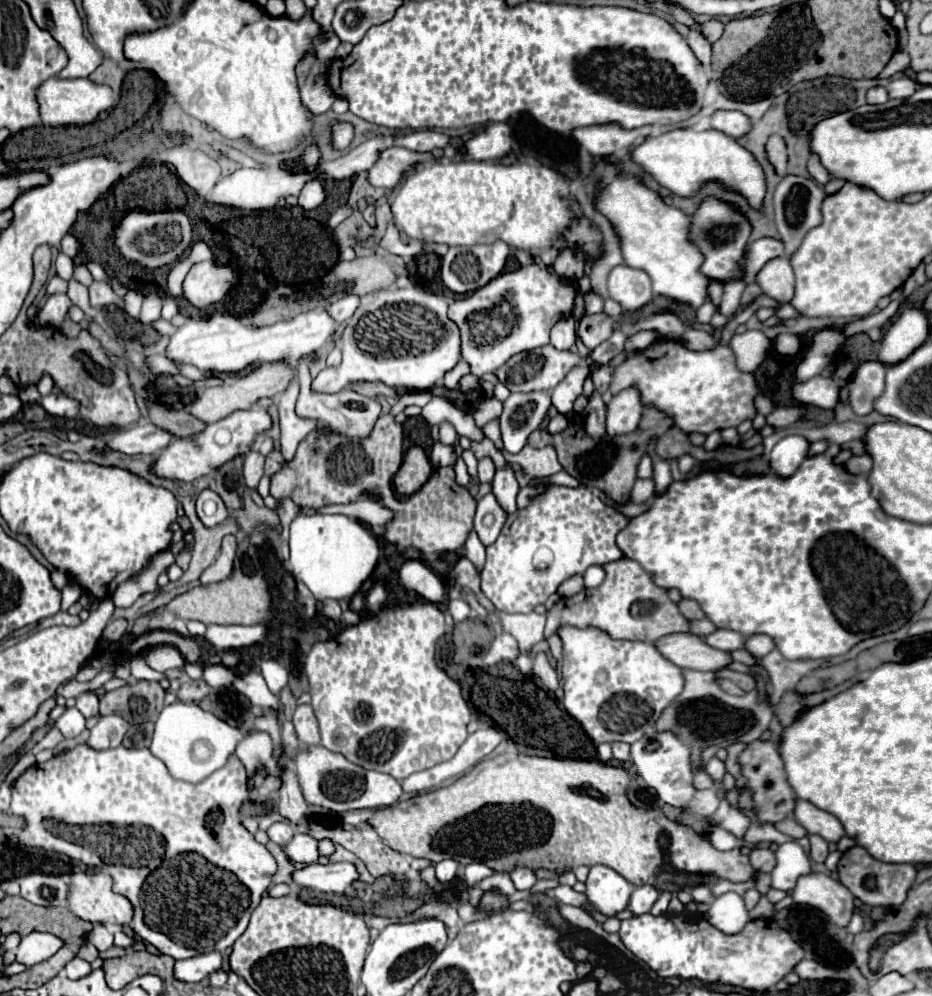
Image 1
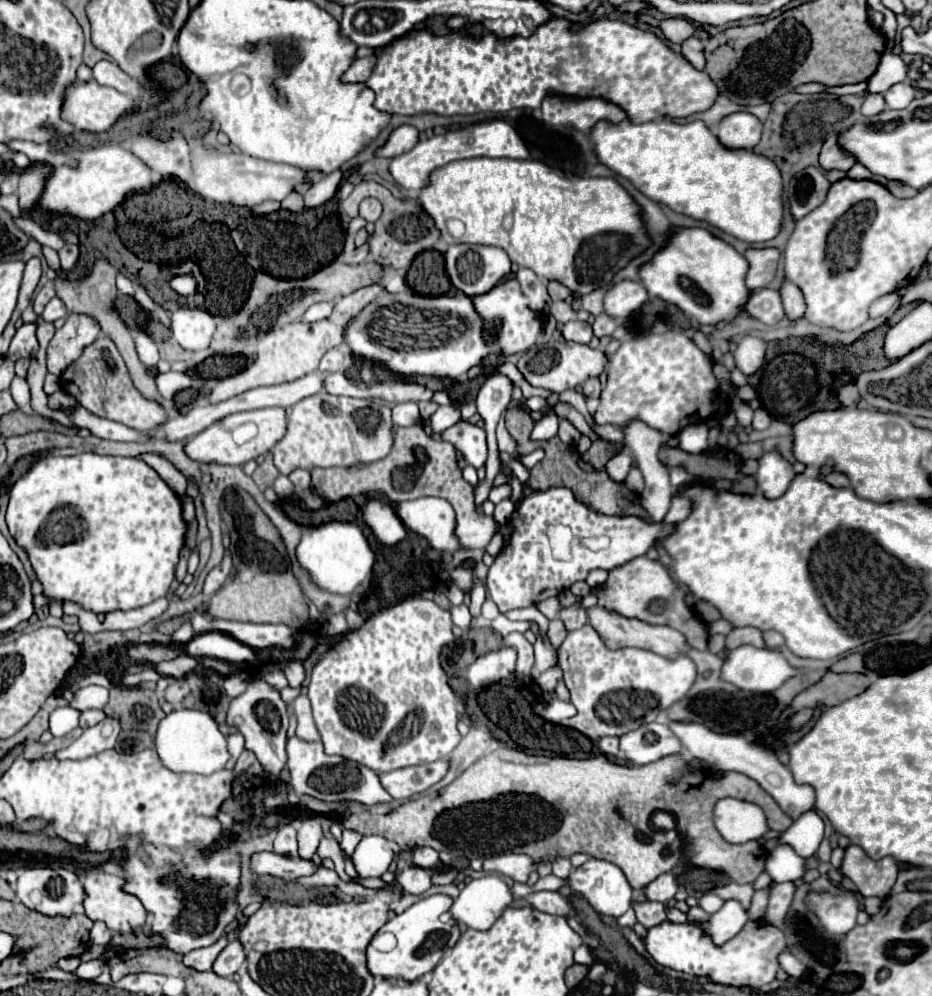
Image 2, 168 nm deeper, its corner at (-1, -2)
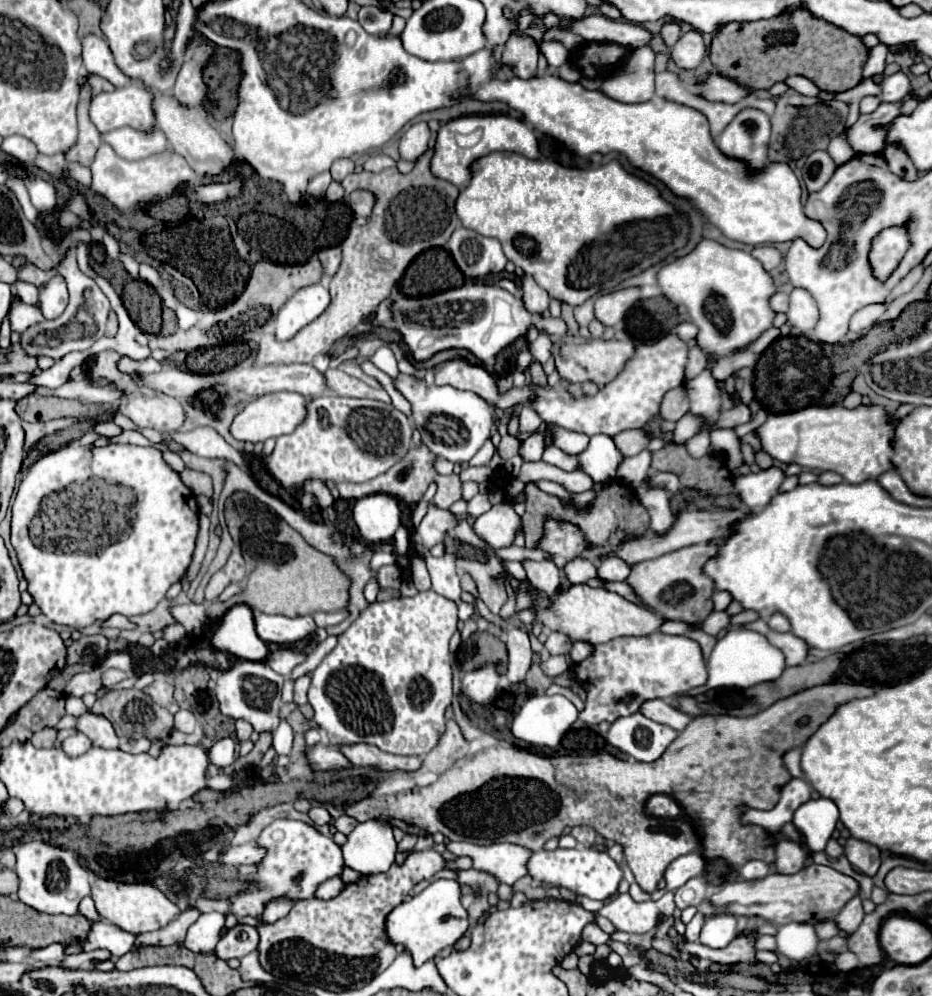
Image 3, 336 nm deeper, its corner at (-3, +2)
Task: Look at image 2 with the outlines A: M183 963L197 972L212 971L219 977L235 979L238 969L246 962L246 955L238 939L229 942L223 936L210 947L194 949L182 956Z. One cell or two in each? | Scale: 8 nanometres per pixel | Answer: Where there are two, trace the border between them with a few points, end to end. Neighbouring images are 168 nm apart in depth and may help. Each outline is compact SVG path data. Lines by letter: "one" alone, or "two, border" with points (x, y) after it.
A: two, border (230, 942), (216, 956), (212, 962), (212, 969)

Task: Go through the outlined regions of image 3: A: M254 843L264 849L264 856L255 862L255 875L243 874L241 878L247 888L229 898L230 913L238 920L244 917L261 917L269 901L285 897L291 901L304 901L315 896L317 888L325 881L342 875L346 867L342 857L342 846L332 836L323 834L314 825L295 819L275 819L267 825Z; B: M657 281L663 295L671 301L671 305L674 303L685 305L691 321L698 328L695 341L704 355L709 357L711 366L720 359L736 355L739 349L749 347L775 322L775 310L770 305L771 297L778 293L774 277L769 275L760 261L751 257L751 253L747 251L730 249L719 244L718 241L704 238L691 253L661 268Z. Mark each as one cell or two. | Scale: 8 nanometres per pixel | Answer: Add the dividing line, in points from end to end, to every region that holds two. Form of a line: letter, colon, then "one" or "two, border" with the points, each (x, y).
A: one
B: one

